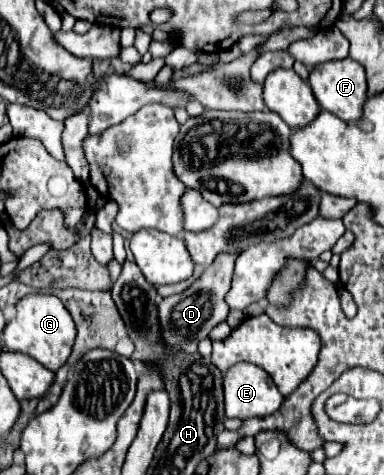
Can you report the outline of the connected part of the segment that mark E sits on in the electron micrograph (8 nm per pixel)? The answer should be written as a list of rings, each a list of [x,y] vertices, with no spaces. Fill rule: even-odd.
[[[240,362],[224,374],[224,398],[226,416],[240,420],[272,414],[284,402],[270,374],[248,362]]]

